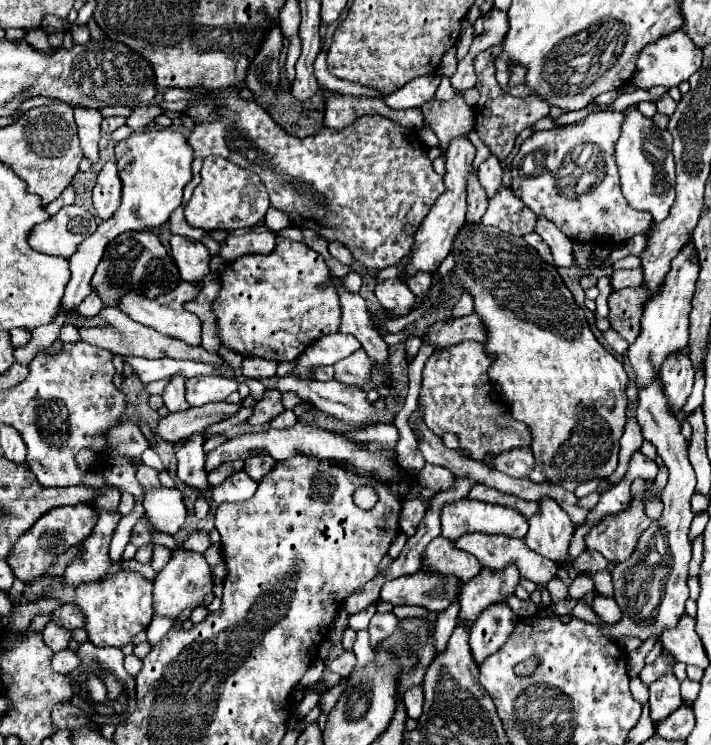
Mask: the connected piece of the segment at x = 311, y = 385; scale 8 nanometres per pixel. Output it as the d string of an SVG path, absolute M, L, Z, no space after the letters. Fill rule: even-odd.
M292 374L284 376L284 378L274 378L274 380L262 380L262 384L266 388L276 388L280 392L284 390L290 390L290 392L296 392L302 400L310 400L318 410L330 414L330 416L336 416L340 420L346 420L350 424L366 424L366 422L392 422L394 416L388 412L388 410L382 410L382 412L376 412L372 408L372 404L366 400L366 392L360 392L360 388L356 386L348 386L348 384L342 384L342 382L336 382L336 380L330 380L330 382L308 382L308 380L300 380Z

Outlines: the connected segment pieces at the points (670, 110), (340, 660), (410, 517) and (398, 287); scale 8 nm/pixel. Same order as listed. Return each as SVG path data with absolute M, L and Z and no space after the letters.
M664 92L664 94L660 96L660 100L656 102L656 108L658 108L662 114L672 116L672 114L674 114L674 110L676 110L676 102L670 98L670 94L668 94L668 92Z
M344 652L344 654L340 654L336 660L330 662L330 670L338 672L342 678L346 678L346 676L350 674L350 670L354 668L354 662L356 662L354 654L352 654L352 652Z
M420 498L410 500L410 502L406 500L402 504L402 512L400 512L400 528L410 536L410 532L414 532L414 528L420 524L424 512L426 512L426 506Z
M392 278L392 280L378 284L376 286L376 298L384 306L384 310L388 310L396 316L410 314L414 310L414 304L416 304L416 296L398 278Z

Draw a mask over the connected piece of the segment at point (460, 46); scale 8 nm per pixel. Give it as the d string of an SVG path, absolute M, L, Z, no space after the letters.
M464 18L461 21L461 34L456 45L456 57L458 61L462 60L464 56L466 56L474 38L474 27L469 23L467 18Z

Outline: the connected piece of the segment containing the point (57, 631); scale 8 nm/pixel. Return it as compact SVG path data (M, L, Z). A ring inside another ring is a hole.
M50 622L50 624L42 630L42 634L44 634L44 642L50 644L52 650L60 650L60 648L66 648L66 646L68 646L70 630L60 628L60 626L56 626L54 622Z

